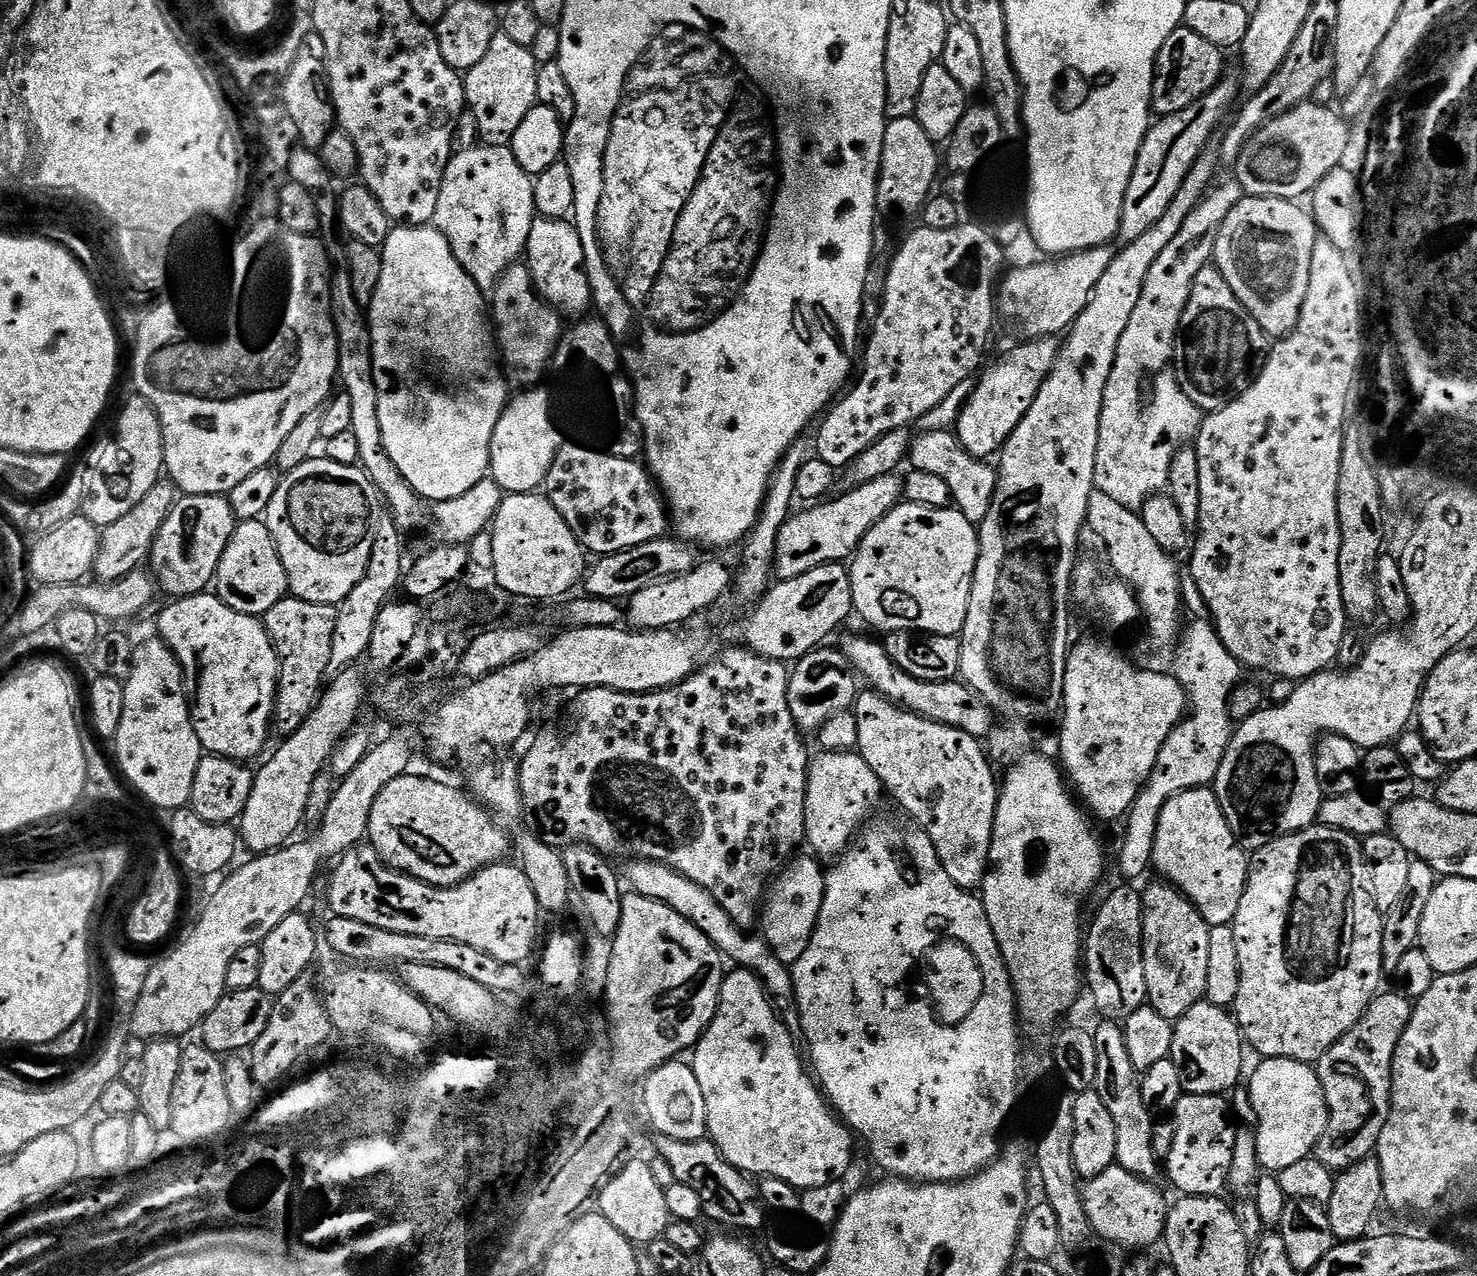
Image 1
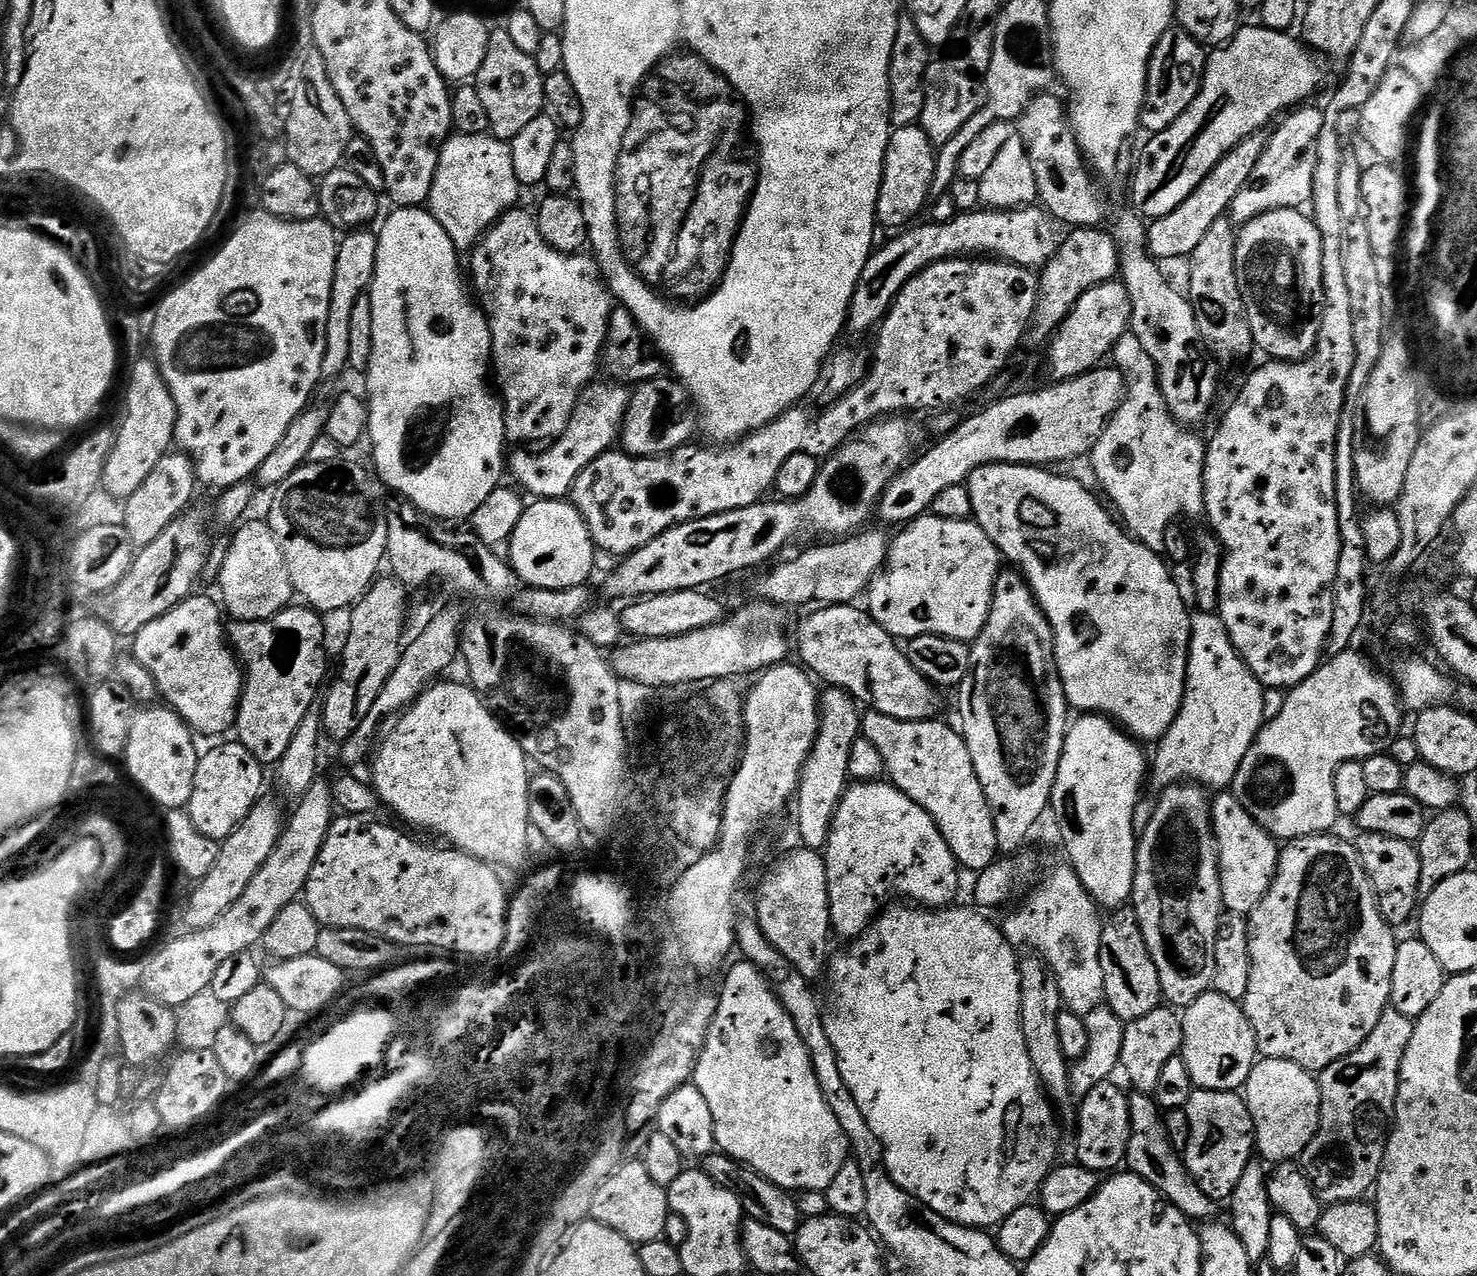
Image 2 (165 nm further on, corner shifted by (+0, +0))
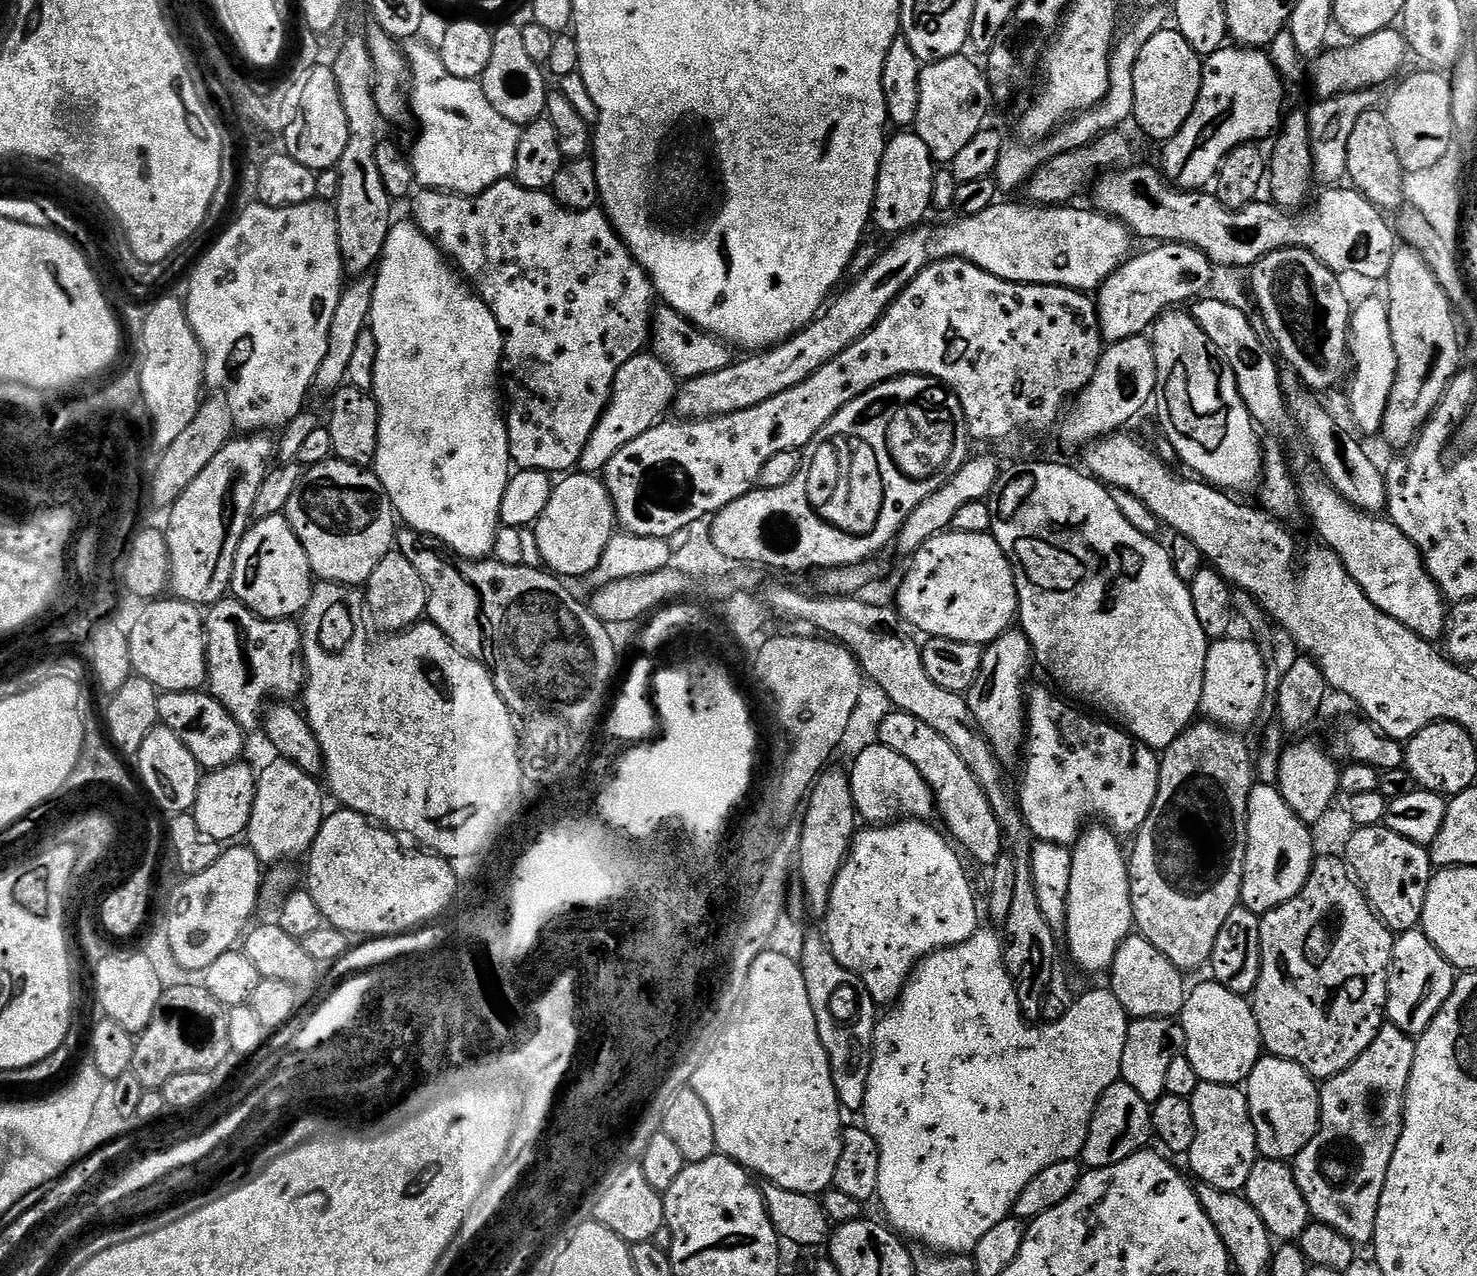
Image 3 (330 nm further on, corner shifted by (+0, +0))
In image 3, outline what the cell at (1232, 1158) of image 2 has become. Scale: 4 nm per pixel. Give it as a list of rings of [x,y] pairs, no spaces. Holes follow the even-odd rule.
[[[1201,1082],[1190,1098],[1192,1121],[1196,1127],[1194,1142],[1186,1153],[1188,1164],[1200,1184],[1208,1184],[1219,1192],[1243,1193],[1258,1159],[1256,1131],[1248,1109],[1247,1095],[1230,1084]]]

